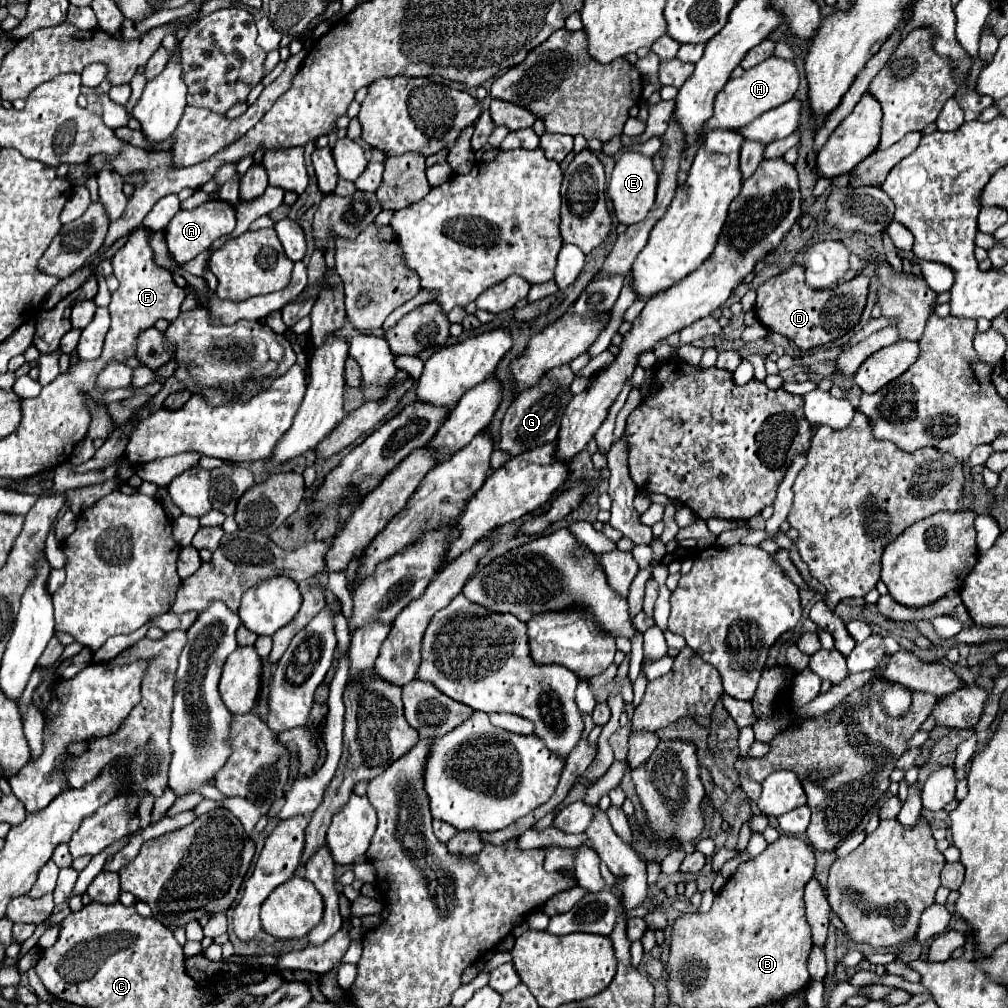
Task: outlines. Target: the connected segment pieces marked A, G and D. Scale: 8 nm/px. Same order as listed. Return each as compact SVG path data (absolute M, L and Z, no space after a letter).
M208 201L206 205L194 209L194 211L178 211L174 215L174 219L170 221L170 225L166 227L164 235L166 235L166 243L168 243L168 251L172 255L172 259L178 265L184 265L186 261L192 261L198 253L206 251L216 239L230 235L236 227L236 217L234 217L234 209L230 203L226 201Z
M568 365L554 367L542 377L540 385L524 391L520 397L516 397L502 419L498 449L508 453L510 457L516 457L524 451L530 451L530 449L536 449L540 445L554 441L558 435L558 429L560 429L562 413L564 413L568 401L572 399L572 393L568 391L572 381L574 381L574 373L570 371Z
M792 265L786 273L780 273L778 277L766 281L758 289L756 317L768 329L774 329L784 337L788 337L790 341L794 341L798 349L808 351L812 347L840 339L860 321L860 315L868 297L868 285L870 285L870 277L860 273L854 279L834 289L812 291L810 287L806 287L802 265Z

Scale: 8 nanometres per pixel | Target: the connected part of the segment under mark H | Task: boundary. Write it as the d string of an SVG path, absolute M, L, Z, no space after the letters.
M770 57L758 63L758 67L744 71L744 75L738 79L730 79L724 85L724 89L716 95L714 115L710 121L706 121L702 135L706 135L708 129L740 129L748 125L752 119L760 117L762 113L790 101L790 97L794 97L798 89L798 79L800 77L798 77L794 61L784 61L778 57Z

